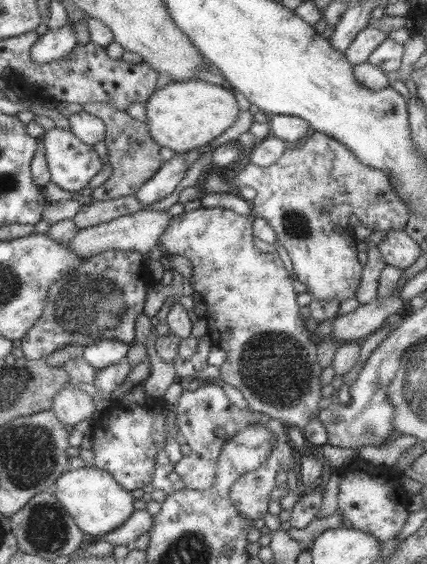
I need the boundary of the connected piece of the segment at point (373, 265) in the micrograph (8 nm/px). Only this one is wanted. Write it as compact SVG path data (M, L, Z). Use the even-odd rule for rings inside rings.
M368 238L364 239L361 245L365 248L367 261L362 267L359 286L354 294L359 304L377 298L378 278L381 269L386 265L377 245L369 241Z

